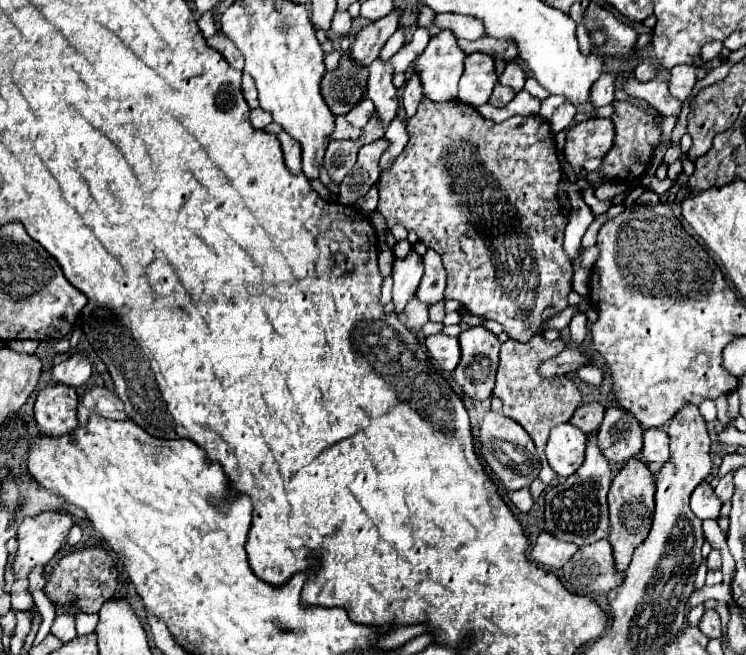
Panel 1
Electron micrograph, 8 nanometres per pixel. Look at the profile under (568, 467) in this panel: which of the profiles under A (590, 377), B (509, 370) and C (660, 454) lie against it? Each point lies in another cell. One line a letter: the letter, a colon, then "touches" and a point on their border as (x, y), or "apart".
A: apart
B: touches (545, 448)
C: apart

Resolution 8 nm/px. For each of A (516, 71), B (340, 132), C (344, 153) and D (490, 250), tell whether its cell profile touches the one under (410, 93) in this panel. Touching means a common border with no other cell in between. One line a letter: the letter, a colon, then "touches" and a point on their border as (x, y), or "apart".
A: apart
B: apart
C: apart
D: touches (416, 108)

